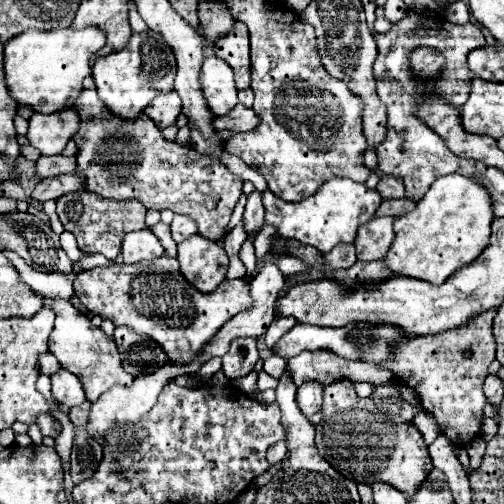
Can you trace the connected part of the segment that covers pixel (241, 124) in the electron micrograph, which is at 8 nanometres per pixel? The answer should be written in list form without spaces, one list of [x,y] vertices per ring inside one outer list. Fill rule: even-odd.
[[[238,104],[228,116],[220,116],[214,120],[214,126],[218,130],[230,132],[250,132],[256,128],[256,124],[260,124],[260,116],[244,104]]]

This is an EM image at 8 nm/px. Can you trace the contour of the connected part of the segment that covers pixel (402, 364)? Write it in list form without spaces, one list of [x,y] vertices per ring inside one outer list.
[[[498,308],[474,314],[456,330],[440,332],[436,336],[398,340],[390,346],[396,356],[394,366],[378,364],[378,368],[390,370],[398,382],[422,394],[422,408],[436,416],[442,434],[448,436],[448,440],[452,440],[456,446],[472,442],[482,430],[482,410],[486,406],[482,384],[496,352],[496,342],[492,336],[492,320],[496,312]]]

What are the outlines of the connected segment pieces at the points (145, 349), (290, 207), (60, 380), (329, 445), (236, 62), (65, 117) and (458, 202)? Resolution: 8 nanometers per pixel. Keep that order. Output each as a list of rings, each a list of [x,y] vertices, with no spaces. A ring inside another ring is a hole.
[[[116,326],[114,342],[118,344],[122,366],[132,376],[152,372],[152,368],[158,368],[158,364],[164,364],[166,360],[164,350],[150,336],[136,334],[128,326]]]
[[[332,178],[316,196],[310,196],[302,202],[284,202],[274,196],[270,190],[262,192],[262,204],[266,210],[264,222],[276,226],[274,238],[278,240],[300,240],[302,246],[312,246],[318,252],[330,252],[334,246],[344,242],[354,242],[358,228],[368,222],[376,208],[380,206],[380,194],[368,190],[364,184],[358,184],[348,178]]]
[[[60,368],[56,374],[50,376],[50,380],[52,380],[52,396],[58,404],[66,404],[68,408],[72,408],[86,400],[84,388],[72,372]]]
[[[348,380],[324,388],[322,414],[322,422],[316,424],[316,448],[336,472],[354,482],[390,484],[408,498],[418,492],[430,472],[430,456],[416,426],[392,426],[370,398],[356,396]]]
[[[234,22],[232,30],[214,44],[214,54],[232,66],[238,90],[250,86],[250,42],[244,22]]]
[[[74,108],[60,110],[56,114],[38,114],[34,112],[30,118],[28,140],[34,148],[38,148],[44,156],[62,154],[68,140],[78,132],[80,116]]]
[[[460,174],[442,176],[408,216],[394,220],[396,238],[384,262],[394,274],[440,286],[452,272],[474,262],[482,254],[490,240],[492,220],[490,196],[478,182]]]

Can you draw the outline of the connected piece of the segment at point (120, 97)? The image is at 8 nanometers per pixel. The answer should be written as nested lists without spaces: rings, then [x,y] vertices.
[[[154,30],[140,34],[134,32],[130,42],[122,50],[96,60],[92,76],[96,80],[98,96],[106,102],[106,106],[118,116],[134,120],[140,112],[144,112],[144,108],[150,104],[150,100],[154,100],[154,96],[158,96],[160,92],[174,90],[176,58],[162,34]]]

